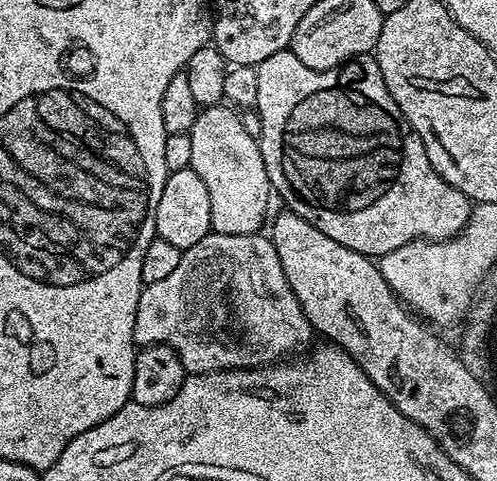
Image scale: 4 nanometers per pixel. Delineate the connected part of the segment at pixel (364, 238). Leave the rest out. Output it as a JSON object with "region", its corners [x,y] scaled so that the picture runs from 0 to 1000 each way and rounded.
{"region":[[[577,100],[555,108],[555,116],[539,116],[515,141],[519,154],[511,162],[511,195],[519,202],[519,254],[527,260],[527,279],[519,287],[519,306],[527,312],[531,324],[531,349],[539,358],[539,374],[549,401],[569,412],[573,435],[586,437],[596,449],[620,457],[652,491],[668,491],[676,507],[692,507],[692,516],[708,516],[708,524],[740,528],[746,536],[767,538],[771,528],[797,524],[797,516],[813,516],[813,507],[855,499],[861,503],[893,503],[915,495],[942,466],[950,422],[926,391],[909,391],[869,349],[869,333],[861,333],[861,316],[845,291],[845,283],[825,260],[815,241],[805,233],[797,208],[781,191],[773,175],[773,158],[765,158],[765,133],[753,123],[751,110],[728,112],[722,121],[706,121],[702,129],[688,137],[678,137],[672,146],[630,146],[604,125],[596,125],[592,106]]]}

